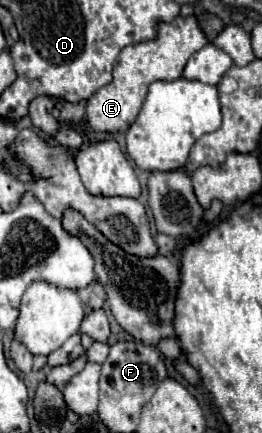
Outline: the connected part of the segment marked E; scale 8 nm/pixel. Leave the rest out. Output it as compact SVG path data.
M176 16L172 22L158 26L158 38L148 42L138 42L122 48L114 64L114 80L100 88L86 104L88 124L98 132L126 132L136 120L142 102L146 98L148 86L156 80L178 80L186 66L186 60L208 44L194 16Z

